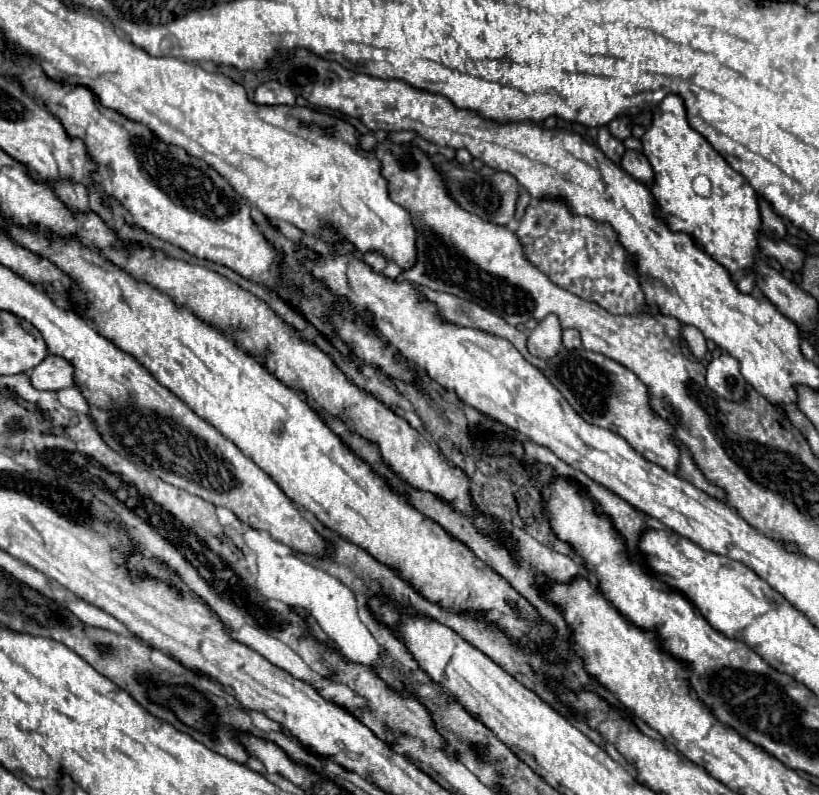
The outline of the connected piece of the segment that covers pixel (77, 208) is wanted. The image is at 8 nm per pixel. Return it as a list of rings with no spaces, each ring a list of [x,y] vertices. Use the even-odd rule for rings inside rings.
[[[57,182],[57,186],[53,186],[53,190],[67,210],[71,210],[75,214],[89,212],[89,198],[87,198],[85,186],[75,184],[75,182]]]

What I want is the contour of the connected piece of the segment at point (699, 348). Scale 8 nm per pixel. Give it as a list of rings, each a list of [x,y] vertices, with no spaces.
[[[683,326],[683,340],[689,344],[693,356],[697,360],[703,360],[707,354],[707,342],[701,330],[697,330],[695,326]]]

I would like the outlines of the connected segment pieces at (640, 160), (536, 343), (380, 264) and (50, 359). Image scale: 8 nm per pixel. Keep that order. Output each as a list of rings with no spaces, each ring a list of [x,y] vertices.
[[[627,150],[625,152],[625,158],[621,160],[621,168],[633,176],[635,180],[639,180],[641,184],[645,186],[651,186],[653,184],[653,168],[649,164],[649,160],[639,154],[639,152],[633,152],[633,150]]]
[[[549,314],[545,320],[537,324],[535,330],[529,332],[529,340],[527,340],[529,352],[543,360],[557,356],[557,352],[563,348],[561,332],[563,328],[559,324],[559,318],[555,314]]]
[[[369,252],[369,254],[363,254],[361,256],[361,260],[365,262],[365,264],[369,264],[375,272],[383,272],[383,268],[385,268],[385,258],[381,258],[381,254],[373,254],[373,252]]]
[[[49,354],[31,370],[29,380],[37,390],[61,390],[65,386],[73,386],[73,366],[63,358]]]

